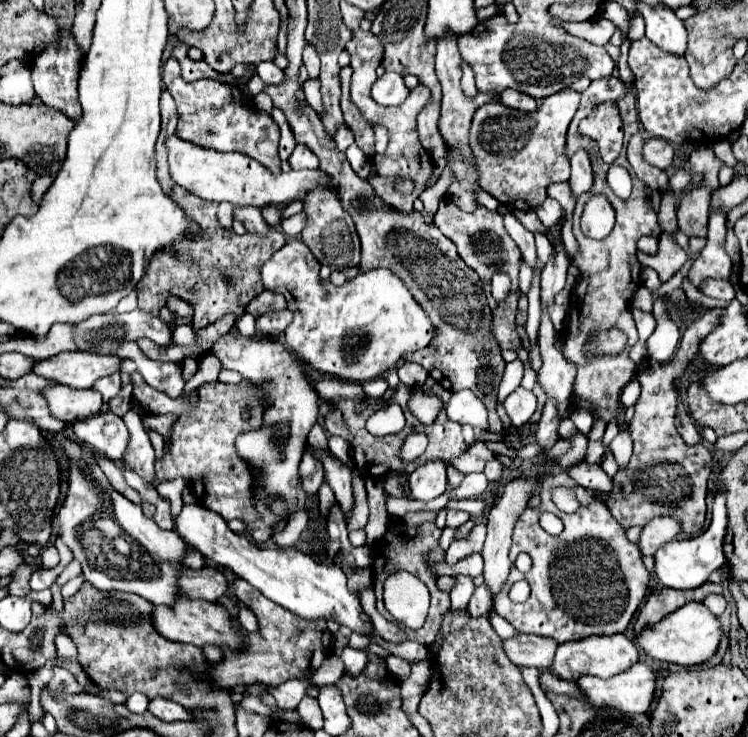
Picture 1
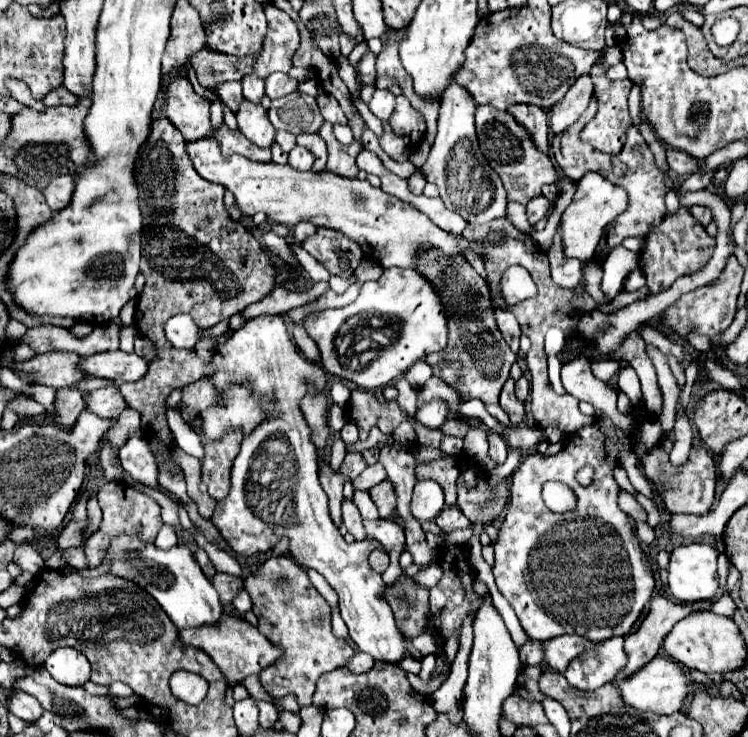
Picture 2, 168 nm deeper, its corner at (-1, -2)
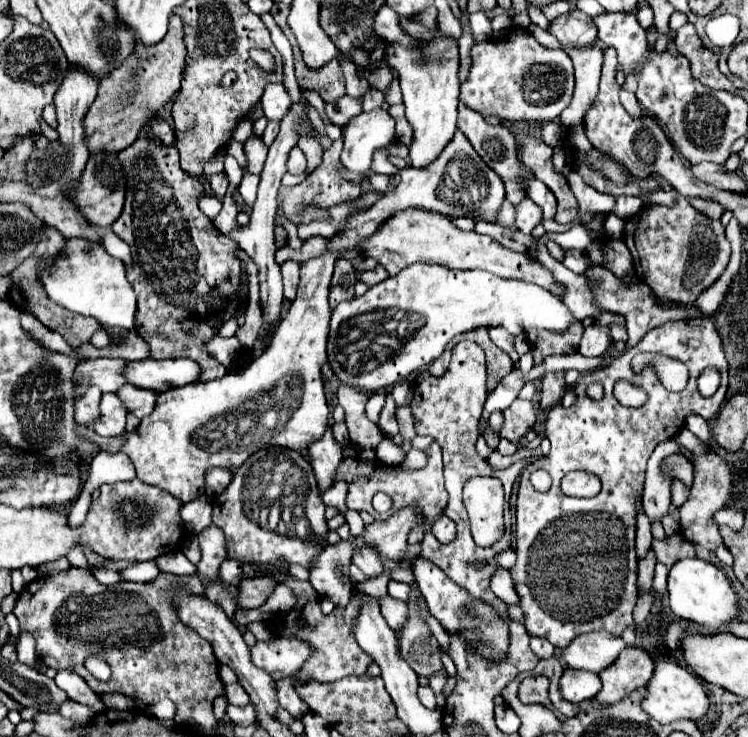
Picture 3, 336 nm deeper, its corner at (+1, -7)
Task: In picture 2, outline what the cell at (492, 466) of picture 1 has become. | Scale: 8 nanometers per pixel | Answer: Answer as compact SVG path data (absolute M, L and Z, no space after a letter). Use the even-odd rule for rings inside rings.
M497 433L489 435L489 457L491 459L495 459L497 463L505 463L507 449L509 449L507 441L501 435L497 435Z

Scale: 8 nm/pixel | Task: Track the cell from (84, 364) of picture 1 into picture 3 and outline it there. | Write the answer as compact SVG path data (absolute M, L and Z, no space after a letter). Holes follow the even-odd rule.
M171 358L171 360L133 360L123 368L123 376L129 384L137 384L145 390L165 392L175 386L185 386L195 382L199 376L199 366L187 358Z

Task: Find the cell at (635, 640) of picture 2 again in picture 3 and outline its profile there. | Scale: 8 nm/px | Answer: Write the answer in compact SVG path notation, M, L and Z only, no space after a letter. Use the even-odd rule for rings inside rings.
M625 648L621 656L599 674L603 688L595 696L595 700L599 704L619 702L629 692L645 686L653 676L653 668L655 668L653 656L647 650Z

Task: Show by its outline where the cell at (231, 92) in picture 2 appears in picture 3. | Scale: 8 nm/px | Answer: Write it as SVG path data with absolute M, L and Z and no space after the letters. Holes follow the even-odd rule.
M239 120L237 128L233 128L233 140L245 142L251 136L251 130L253 130L253 122L251 120Z

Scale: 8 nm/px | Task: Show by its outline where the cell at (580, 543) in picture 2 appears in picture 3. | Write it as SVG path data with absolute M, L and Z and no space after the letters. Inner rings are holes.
M669 320L645 334L637 346L623 352L609 366L579 378L573 390L577 392L577 402L571 408L557 404L547 414L545 436L551 442L551 452L539 462L525 466L521 472L515 522L517 562L509 570L525 616L525 630L529 636L547 638L557 648L565 648L569 640L579 634L607 630L615 636L623 636L625 628L637 628L633 620L633 608L639 598L635 498L643 490L647 460L655 446L673 438L683 428L689 412L711 420L723 406L727 392L727 360L721 348L721 336L711 320ZM641 352L663 354L683 362L689 368L685 390L665 390L653 366L635 374L631 358ZM707 366L715 366L721 374L719 390L711 398L703 398L697 390L697 378ZM619 380L627 380L645 390L647 402L639 408L621 406L613 394L613 386ZM593 382L603 386L601 400L587 396L587 386ZM577 468L593 472L601 480L601 494L593 498L571 498L561 492L561 478ZM535 470L547 470L553 478L553 486L547 494L533 488L529 476Z

